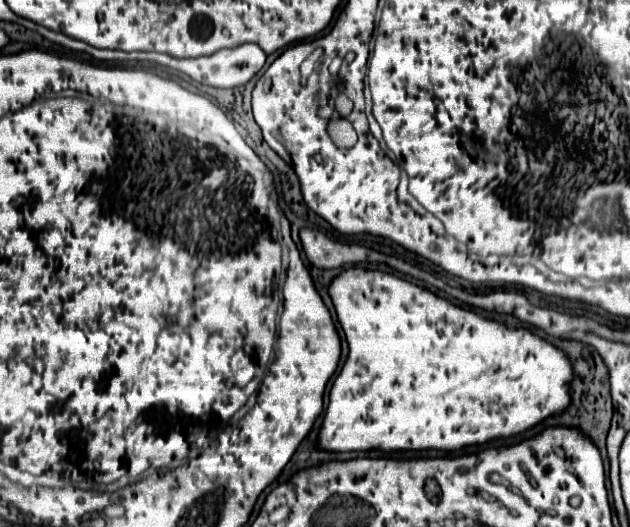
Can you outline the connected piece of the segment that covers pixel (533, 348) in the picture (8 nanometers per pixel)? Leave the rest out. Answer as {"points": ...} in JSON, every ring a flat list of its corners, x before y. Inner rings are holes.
{"points":[[360,266,348,268,340,272,328,290,332,304,336,308,338,322,346,334,348,340,348,358,344,362,344,368,336,376,332,390,330,390,330,404,322,422,322,428,318,432,318,448,326,452,368,452,368,450,378,450,378,452,422,452,422,450,442,450,442,452,454,452,462,450,466,446,476,446,476,444,486,444,492,440,502,440,502,438,512,438,518,436,542,420,562,414,570,406,570,382,574,380,574,368,568,356,550,344,548,340,532,334,528,328,508,328,506,324,498,320,490,320,480,316,478,312,470,308,456,306,448,302,446,298,436,296,434,292,416,286,408,280,402,280,394,274,380,272,380,270,366,270]]}

